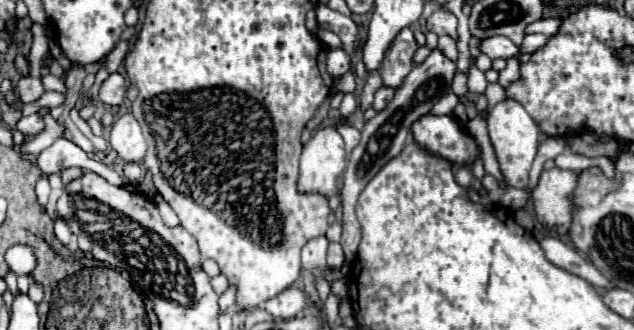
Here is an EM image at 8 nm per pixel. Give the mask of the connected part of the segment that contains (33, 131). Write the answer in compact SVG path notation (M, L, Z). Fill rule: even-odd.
M30 114L30 116L22 116L16 122L16 130L20 130L26 136L36 136L44 130L44 120L40 114Z

